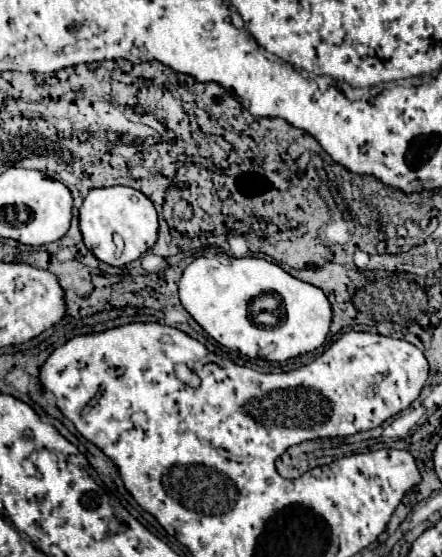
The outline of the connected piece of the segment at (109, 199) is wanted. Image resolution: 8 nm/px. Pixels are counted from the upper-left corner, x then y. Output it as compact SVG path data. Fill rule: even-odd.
M120 185L120 187L92 189L80 207L80 231L84 237L84 245L94 253L96 259L114 267L122 267L136 261L156 243L158 215L152 201L144 193L132 187ZM114 233L118 233L124 239L124 251L120 257L114 255L114 243L112 243Z

